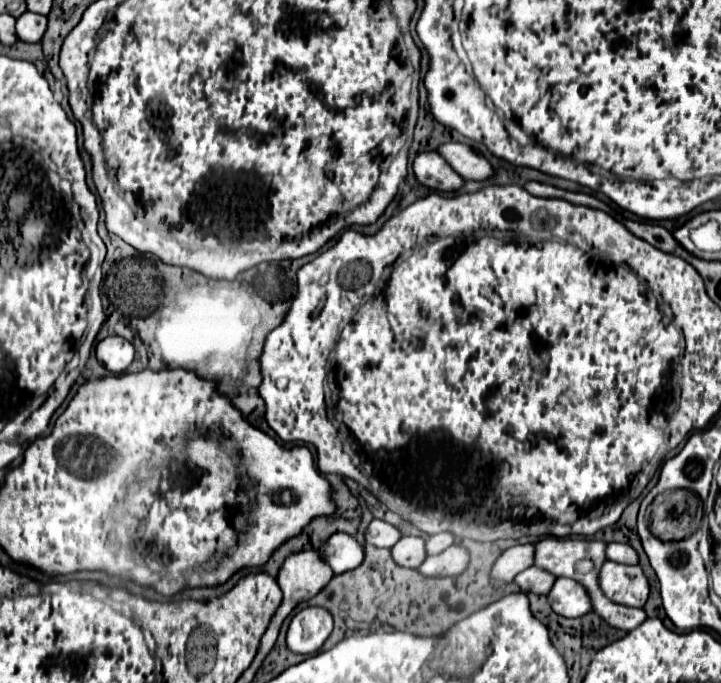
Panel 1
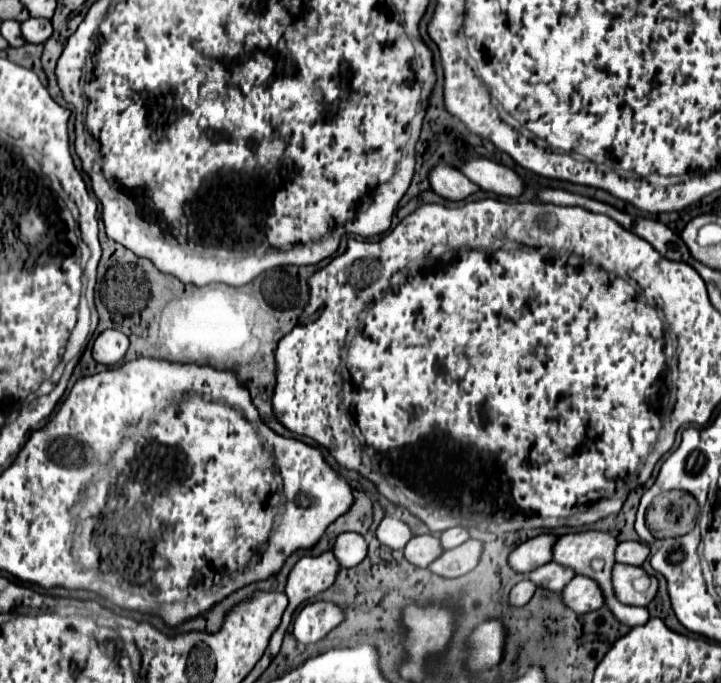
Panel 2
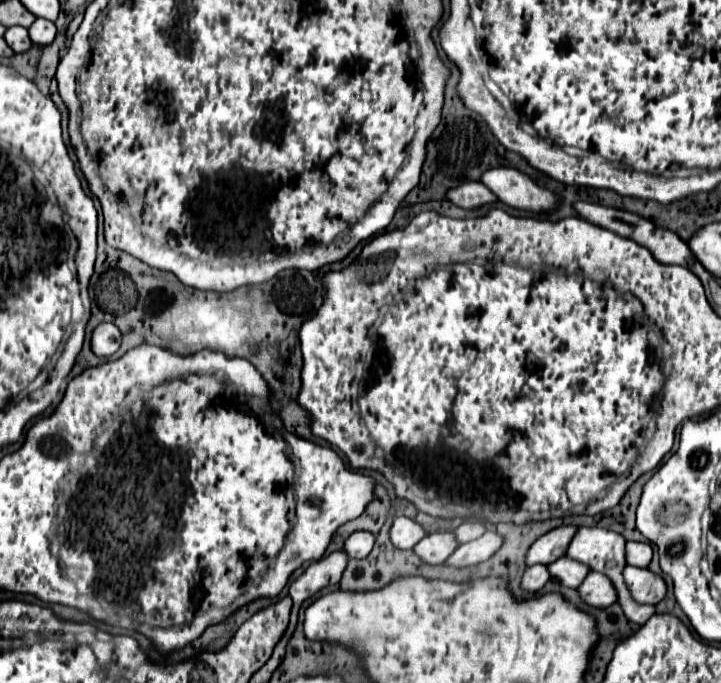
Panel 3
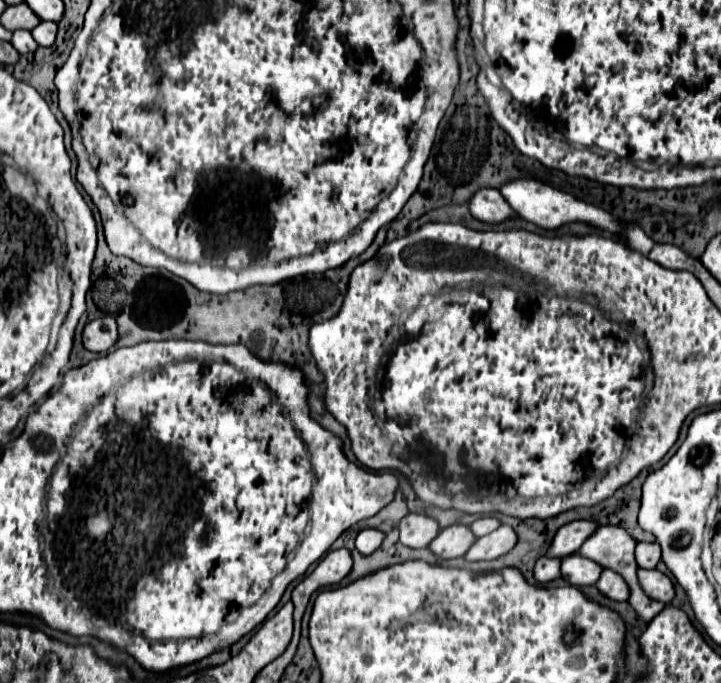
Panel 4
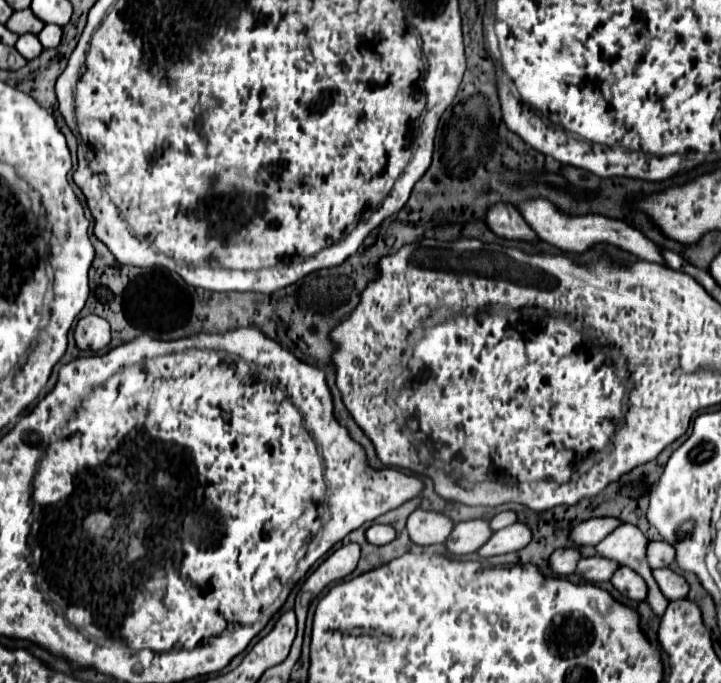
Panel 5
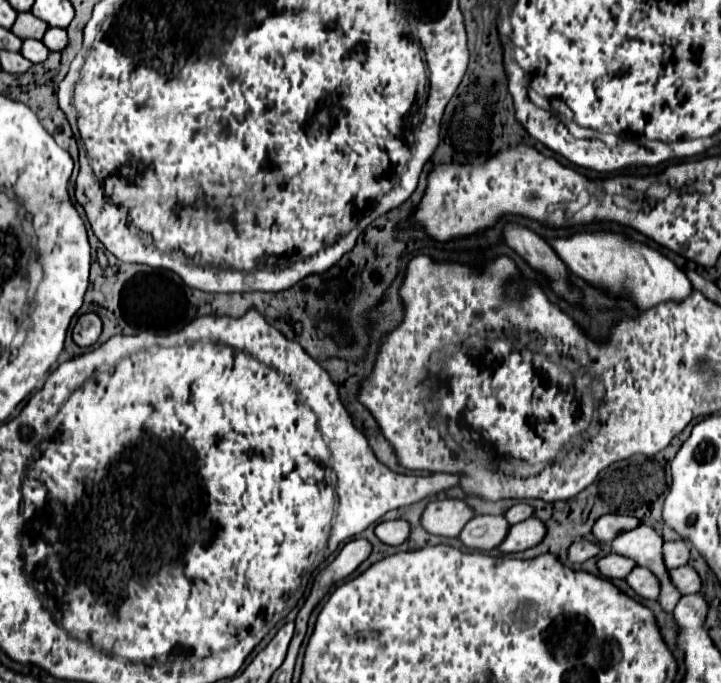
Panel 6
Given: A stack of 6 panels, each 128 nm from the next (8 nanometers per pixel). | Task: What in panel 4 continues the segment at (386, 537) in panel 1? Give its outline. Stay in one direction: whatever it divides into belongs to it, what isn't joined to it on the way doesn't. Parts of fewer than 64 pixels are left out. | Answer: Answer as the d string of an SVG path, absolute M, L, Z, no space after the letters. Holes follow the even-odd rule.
M406 514L404 520L400 520L398 530L400 530L400 544L408 548L426 548L432 536L440 532L440 526L436 520L428 516Z

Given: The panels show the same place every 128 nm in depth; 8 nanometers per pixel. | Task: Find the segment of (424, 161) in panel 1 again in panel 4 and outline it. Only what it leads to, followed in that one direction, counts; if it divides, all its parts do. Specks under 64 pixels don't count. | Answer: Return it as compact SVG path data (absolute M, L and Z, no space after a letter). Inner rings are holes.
M480 188L472 194L472 198L468 200L468 208L470 214L482 222L494 224L494 222L502 222L506 218L516 216L510 208L510 204L502 198L502 194L496 188Z

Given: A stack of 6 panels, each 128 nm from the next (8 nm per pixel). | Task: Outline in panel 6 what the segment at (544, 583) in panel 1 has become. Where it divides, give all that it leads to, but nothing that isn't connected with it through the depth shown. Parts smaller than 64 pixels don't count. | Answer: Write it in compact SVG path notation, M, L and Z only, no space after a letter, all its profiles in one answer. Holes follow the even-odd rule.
M608 554L598 560L598 572L608 580L624 578L634 566L636 566L634 560L630 560L626 556L618 556L618 554Z

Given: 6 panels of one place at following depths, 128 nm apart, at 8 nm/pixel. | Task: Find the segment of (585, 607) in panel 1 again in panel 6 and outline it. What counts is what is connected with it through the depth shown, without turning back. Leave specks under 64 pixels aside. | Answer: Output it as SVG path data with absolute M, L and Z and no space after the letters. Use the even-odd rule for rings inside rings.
M636 566L636 568L626 576L626 582L628 582L628 586L630 586L638 596L648 598L648 600L656 600L656 598L658 598L660 586L658 586L656 576L652 576L652 572L650 572L648 568Z

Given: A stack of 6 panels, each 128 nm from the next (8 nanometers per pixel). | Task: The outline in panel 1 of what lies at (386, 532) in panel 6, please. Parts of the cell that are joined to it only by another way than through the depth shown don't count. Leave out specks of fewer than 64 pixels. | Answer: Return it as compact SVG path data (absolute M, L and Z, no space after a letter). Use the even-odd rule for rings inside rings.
M338 532L322 544L320 556L324 562L328 562L334 574L344 574L354 570L364 560L364 550L352 536Z

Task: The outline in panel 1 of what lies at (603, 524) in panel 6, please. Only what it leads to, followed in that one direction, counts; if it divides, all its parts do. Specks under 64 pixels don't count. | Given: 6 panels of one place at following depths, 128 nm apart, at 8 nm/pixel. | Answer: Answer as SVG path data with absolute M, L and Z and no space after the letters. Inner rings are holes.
M534 544L512 546L500 554L500 558L490 568L490 578L500 582L512 582L516 574L532 566L534 562Z

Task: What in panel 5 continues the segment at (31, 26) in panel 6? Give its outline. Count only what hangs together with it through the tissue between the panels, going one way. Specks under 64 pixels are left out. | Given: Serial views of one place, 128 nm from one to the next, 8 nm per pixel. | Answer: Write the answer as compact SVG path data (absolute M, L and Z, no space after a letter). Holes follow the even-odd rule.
M30 8L26 10L16 10L8 22L6 22L6 28L16 32L16 34L38 34L42 28L44 28L44 22L40 22L40 18L36 18Z

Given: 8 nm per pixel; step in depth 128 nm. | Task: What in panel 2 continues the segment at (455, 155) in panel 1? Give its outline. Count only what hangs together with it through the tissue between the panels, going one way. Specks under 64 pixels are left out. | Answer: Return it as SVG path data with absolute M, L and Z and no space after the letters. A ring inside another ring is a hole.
M472 158L472 160L464 160L464 164L460 164L460 172L472 180L476 186L480 186L486 192L494 192L498 196L510 196L510 198L518 198L524 190L522 180L518 178L518 174L502 164L496 164L488 158Z

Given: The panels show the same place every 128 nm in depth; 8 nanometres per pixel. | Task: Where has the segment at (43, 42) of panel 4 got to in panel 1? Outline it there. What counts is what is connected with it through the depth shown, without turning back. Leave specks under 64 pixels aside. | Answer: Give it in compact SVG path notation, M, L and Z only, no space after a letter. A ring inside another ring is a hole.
M24 12L16 20L16 36L22 42L40 42L40 38L46 32L46 16Z

